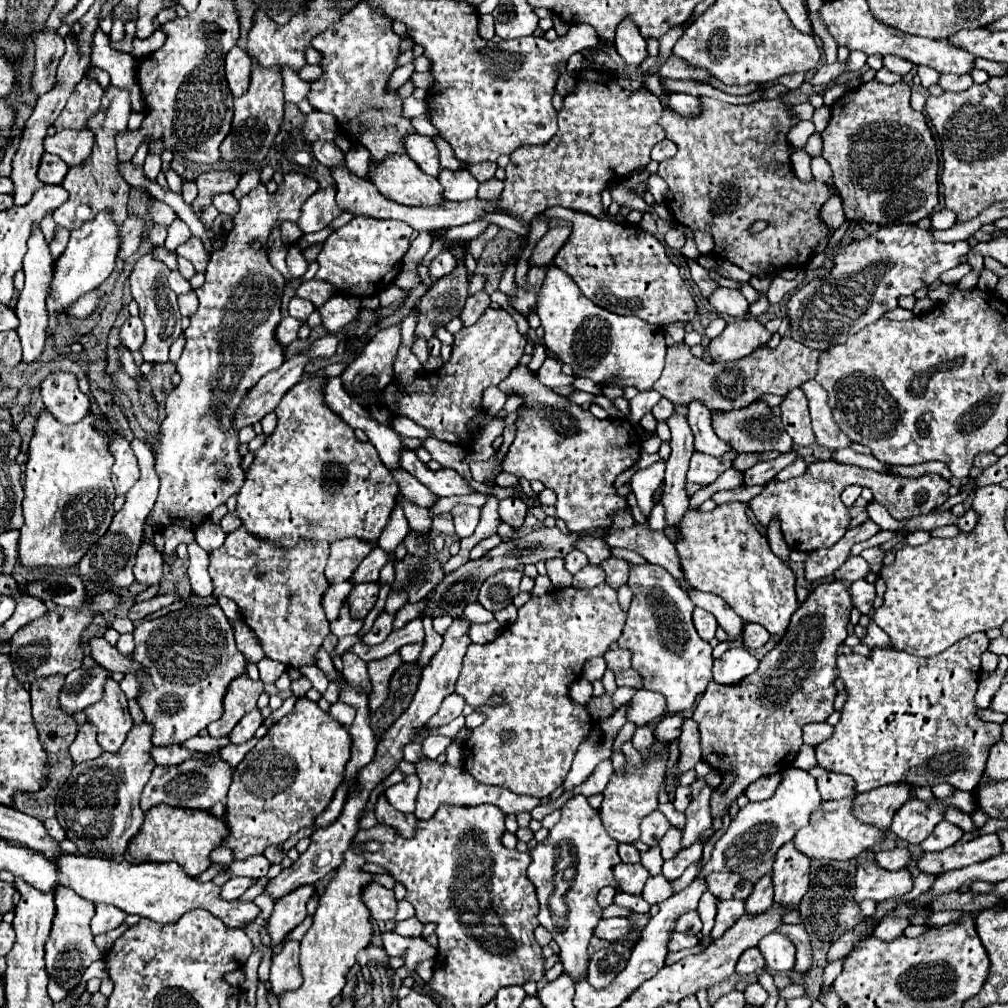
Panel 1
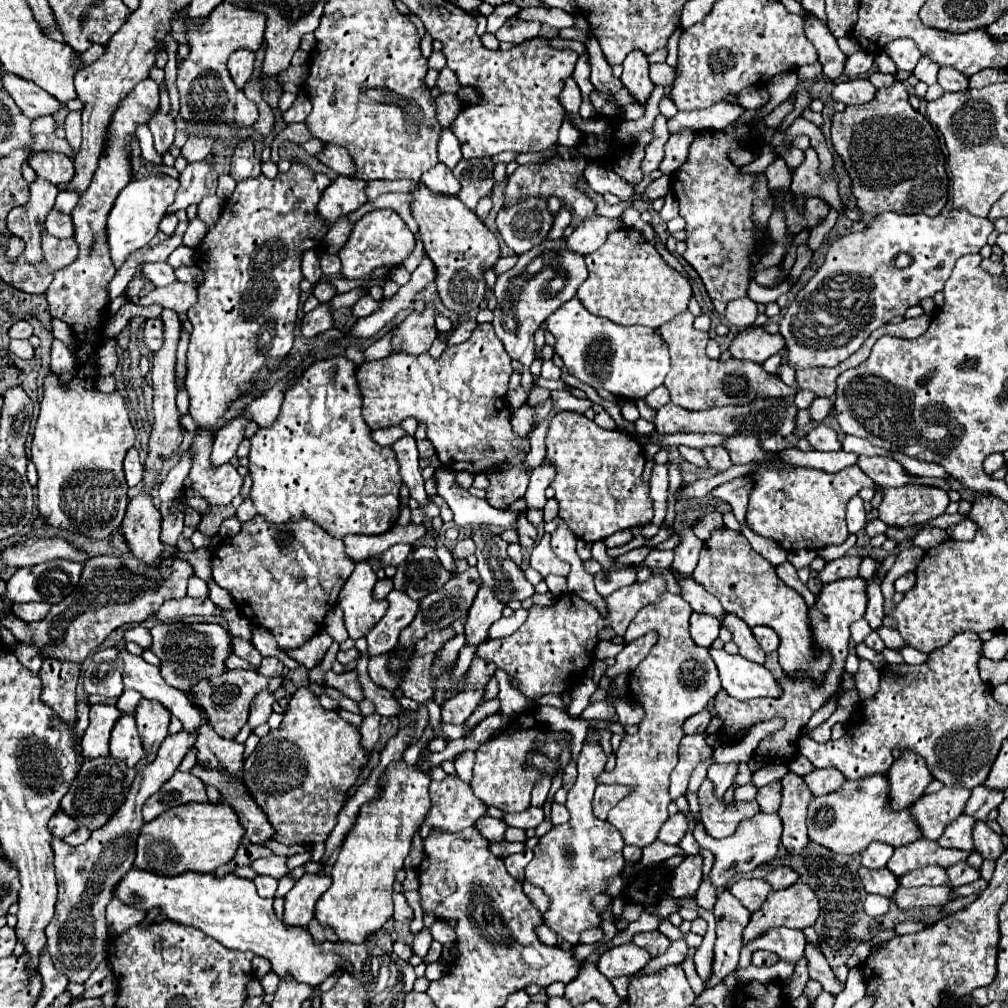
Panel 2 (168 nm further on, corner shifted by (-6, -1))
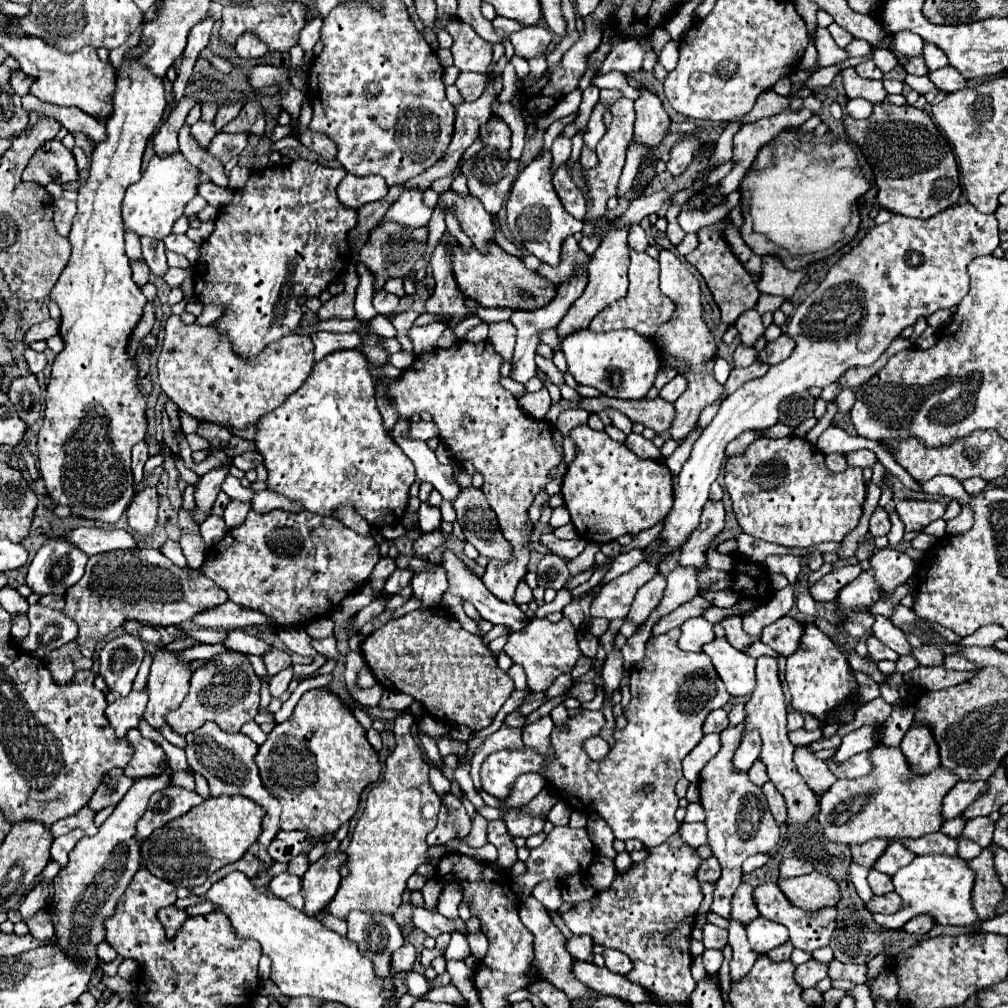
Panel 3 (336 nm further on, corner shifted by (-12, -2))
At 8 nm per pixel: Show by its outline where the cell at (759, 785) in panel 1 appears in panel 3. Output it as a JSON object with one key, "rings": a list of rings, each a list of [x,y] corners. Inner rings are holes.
{"rings":[[[766,782],[764,784],[764,794],[768,798],[768,806],[770,806],[770,812],[772,812],[774,820],[778,824],[786,822],[786,802],[784,802],[782,794],[776,790],[776,786],[772,782]]]}

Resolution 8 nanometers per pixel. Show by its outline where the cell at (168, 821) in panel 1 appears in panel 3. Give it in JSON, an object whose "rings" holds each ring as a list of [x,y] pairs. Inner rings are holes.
{"rings":[[[216,796],[204,800],[188,814],[168,822],[144,840],[140,846],[148,870],[176,886],[202,886],[210,874],[226,864],[240,860],[262,832],[264,808],[246,796]]]}

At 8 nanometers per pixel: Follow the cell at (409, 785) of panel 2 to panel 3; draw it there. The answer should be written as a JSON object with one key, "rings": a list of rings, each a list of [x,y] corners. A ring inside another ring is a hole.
{"rings":[[[402,714],[394,720],[392,732],[396,748],[386,758],[382,782],[370,790],[364,814],[352,832],[352,842],[346,850],[350,858],[350,876],[342,880],[336,896],[328,904],[328,912],[336,918],[346,918],[350,910],[378,910],[394,914],[402,904],[408,878],[418,866],[428,862],[426,836],[436,828],[436,816],[442,800],[430,786],[430,766],[414,742],[410,730],[412,724],[414,718],[410,714]]]}

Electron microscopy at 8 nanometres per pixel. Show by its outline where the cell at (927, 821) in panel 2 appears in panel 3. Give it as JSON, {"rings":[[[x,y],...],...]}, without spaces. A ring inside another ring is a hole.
{"rings":[[[958,782],[944,798],[944,818],[956,818],[964,812],[980,794],[988,790],[986,782]]]}

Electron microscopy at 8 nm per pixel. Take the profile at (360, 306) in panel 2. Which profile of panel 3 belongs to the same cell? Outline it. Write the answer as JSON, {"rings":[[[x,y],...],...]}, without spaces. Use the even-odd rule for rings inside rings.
{"rings":[[[384,288],[374,294],[374,308],[376,308],[376,312],[380,312],[384,316],[396,314],[398,312],[398,302],[400,302],[400,298],[396,294],[386,292]]]}

